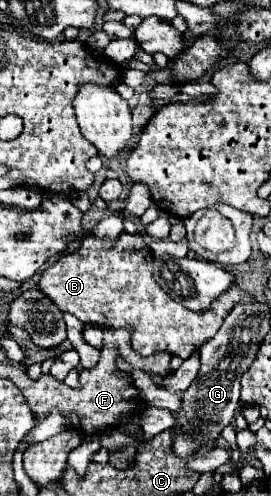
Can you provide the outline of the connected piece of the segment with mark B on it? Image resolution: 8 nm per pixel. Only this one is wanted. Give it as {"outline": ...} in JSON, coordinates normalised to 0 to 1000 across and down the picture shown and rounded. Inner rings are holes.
{"outline":[[[446,468],[432,488],[387,488],[336,472],[299,484],[299,496],[203,528],[159,548],[144,565],[151,589],[188,601],[232,629],[284,637],[306,653],[424,661],[491,657],[491,702],[498,710],[550,718],[572,710],[616,710],[661,722],[705,722],[764,685],[779,685],[815,661],[845,625],[867,613],[934,613],[941,601],[860,573],[771,625],[712,629],[646,609],[616,589],[565,565],[557,504],[520,472]]]}

